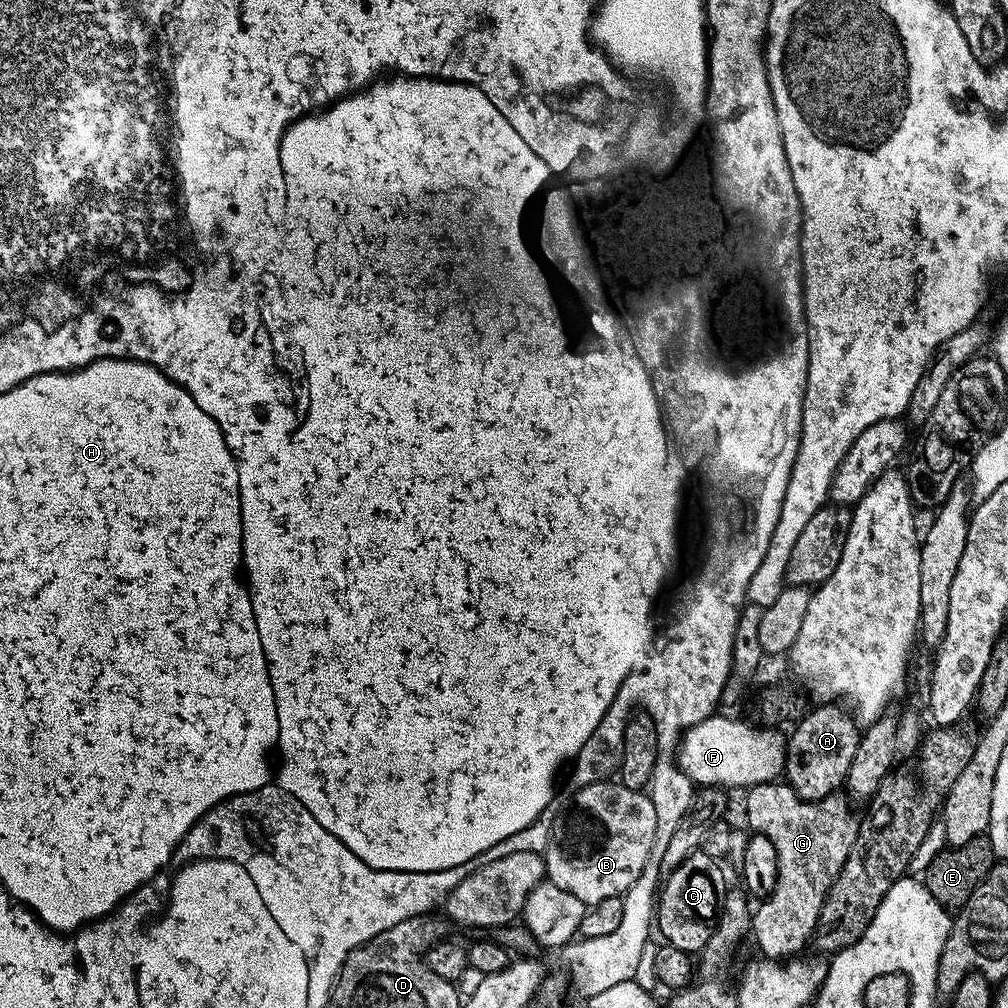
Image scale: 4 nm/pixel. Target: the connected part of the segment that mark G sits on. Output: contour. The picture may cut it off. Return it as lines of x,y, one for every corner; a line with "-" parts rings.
769,782
754,784
747,789
744,800
744,816
752,827
753,833
770,838
774,842
774,850
778,854
778,878
772,893
755,905
752,913
751,935
756,935
756,944
763,955
770,960
787,961
795,957
816,935
816,925
820,922
820,911
824,905
826,894
838,878
846,858
850,854
850,846
854,846
854,838
861,828
861,821
856,821
852,808
848,805
849,797
844,794
833,794
824,800
803,800
787,782

